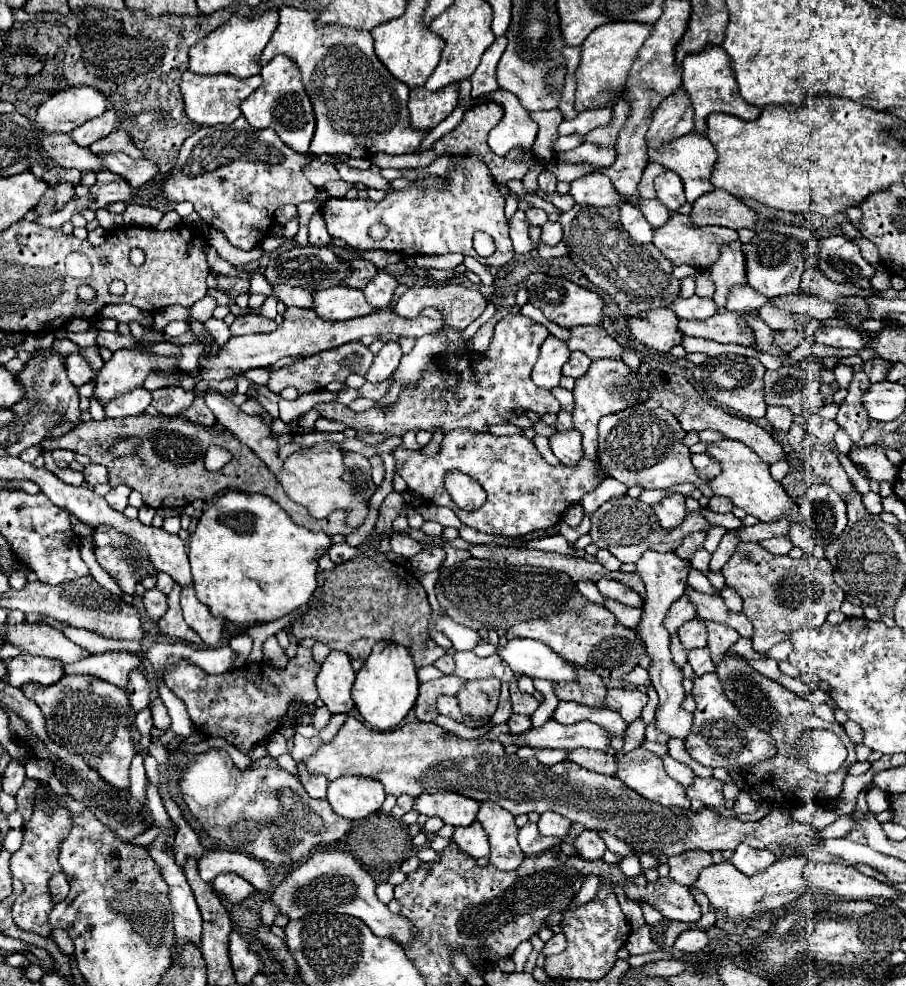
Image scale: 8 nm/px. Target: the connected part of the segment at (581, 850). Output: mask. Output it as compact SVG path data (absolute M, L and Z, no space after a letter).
M582 832L576 840L574 840L574 848L578 852L578 856L586 858L586 860L598 860L602 858L602 854L606 852L606 844L604 840L598 836L598 832Z

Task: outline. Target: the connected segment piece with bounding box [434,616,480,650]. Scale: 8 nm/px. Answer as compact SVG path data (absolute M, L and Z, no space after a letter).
M450 616L438 618L438 620L434 622L434 626L436 626L438 630L442 630L442 632L452 640L452 646L454 646L456 650L472 650L472 648L480 642L476 630L470 630L470 628L466 628L466 626L456 624Z

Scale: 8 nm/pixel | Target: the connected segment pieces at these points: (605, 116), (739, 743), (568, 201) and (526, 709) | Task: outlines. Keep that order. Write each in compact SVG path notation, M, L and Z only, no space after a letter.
M588 110L584 114L578 114L574 120L564 120L558 128L558 132L562 136L570 136L570 134L588 134L590 130L598 128L598 126L610 126L610 122L614 120L612 110Z
M704 674L694 680L692 696L696 700L696 712L694 712L694 724L690 730L690 736L686 738L686 752L700 762L702 766L710 768L748 768L750 764L756 764L760 760L768 760L776 754L776 746L772 738L758 730L756 726L748 724L736 706L724 696L722 684L718 682L716 674Z
M538 192L544 200L548 200L548 202L552 202L554 206L558 206L558 210L560 212L566 212L566 210L570 210L572 206L574 206L574 200L570 198L570 196L560 196L560 194L554 194L552 198L548 198L548 196L544 196L542 192Z
M514 673L513 680L509 685L512 710L514 710L514 714L532 716L536 712L536 708L540 706L540 702L532 694L526 694L526 692L520 692L518 690L518 686L516 686L517 682L523 676L524 674Z

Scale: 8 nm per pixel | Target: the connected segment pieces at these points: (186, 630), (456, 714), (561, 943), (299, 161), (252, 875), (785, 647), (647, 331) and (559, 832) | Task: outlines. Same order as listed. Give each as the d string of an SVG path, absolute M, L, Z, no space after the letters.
M174 582L174 588L172 592L168 594L168 610L166 614L162 616L162 622L160 622L160 628L162 632L166 632L168 636L172 638L180 638L180 640L186 640L186 642L192 642L192 644L204 644L200 642L200 636L184 622L182 618L182 608L178 604L178 598L180 598L180 584Z
M440 696L440 698L438 698L438 712L440 712L442 716L454 718L456 722L460 722L460 720L464 718L464 714L462 714L460 708L458 708L456 696Z
M554 934L554 936L546 942L546 946L544 946L542 954L546 954L546 956L560 954L564 948L566 948L566 938L564 938L564 934Z
M240 116L232 124L218 124L210 128L200 128L194 132L180 148L178 166L174 166L162 182L162 196L172 202L188 200L194 204L194 210L214 228L222 230L226 238L242 248L252 250L260 244L262 236L266 236L274 224L274 212L286 204L302 204L312 202L316 198L316 188L304 178L304 166L310 164L312 158L290 150L272 130L254 130Z
M210 850L198 860L200 878L204 882L212 882L222 872L234 872L246 878L254 888L264 894L272 892L272 876L264 868L264 864L248 854L242 852L228 852L228 850Z
M781 642L780 644L774 645L768 652L765 652L766 656L775 659L780 662L787 659L787 656L792 652L793 646L790 642Z
M652 310L648 314L638 314L628 318L628 328L634 338L642 344L656 348L658 352L670 352L674 346L682 344L684 334L680 334L676 314L666 310Z
M544 812L538 820L538 830L542 836L558 836L558 838L566 838L570 832L570 820L556 814L556 812Z

